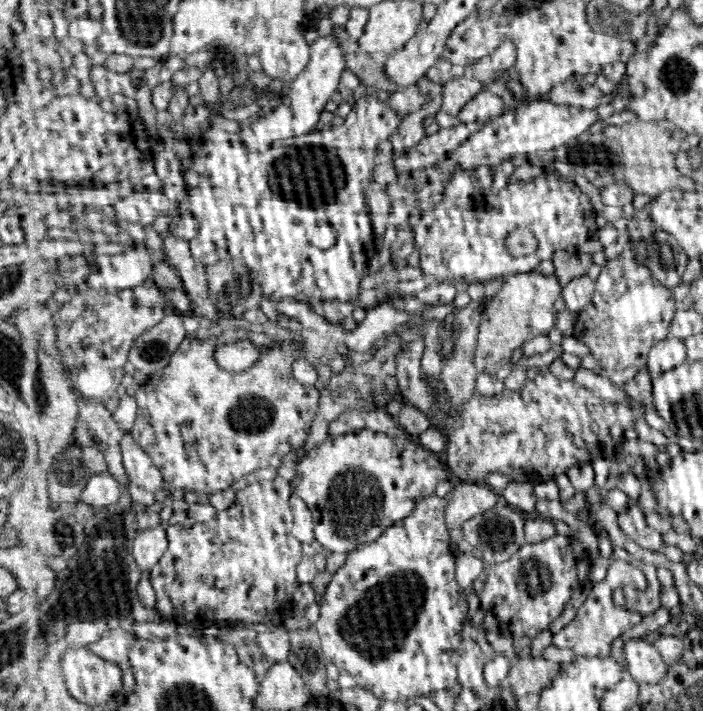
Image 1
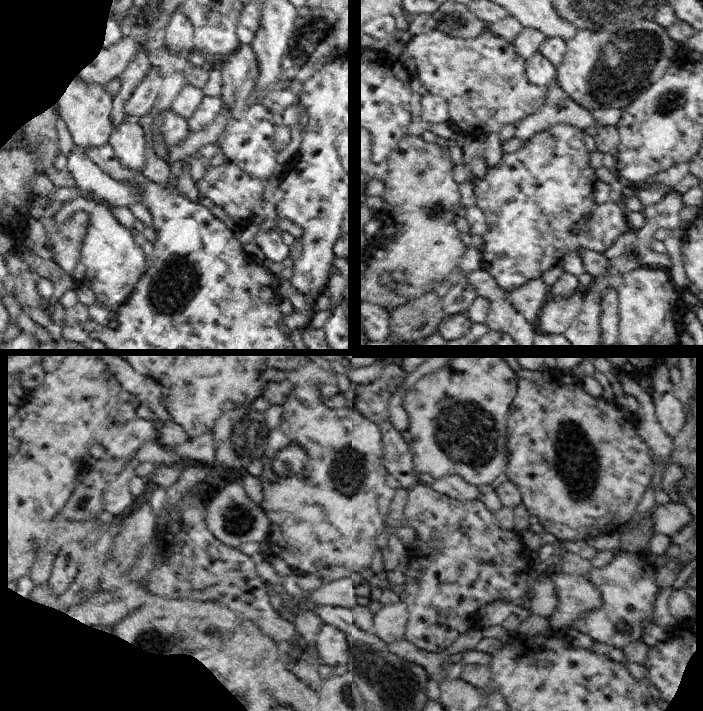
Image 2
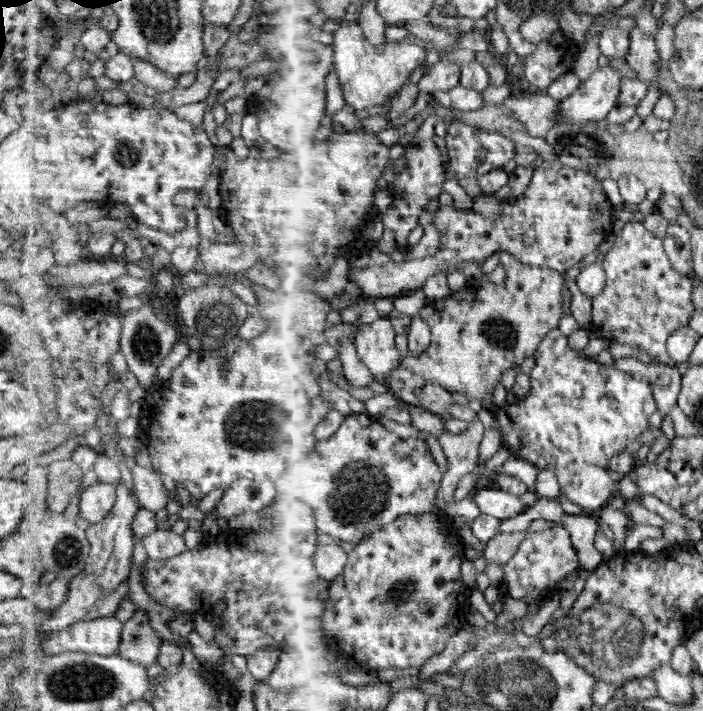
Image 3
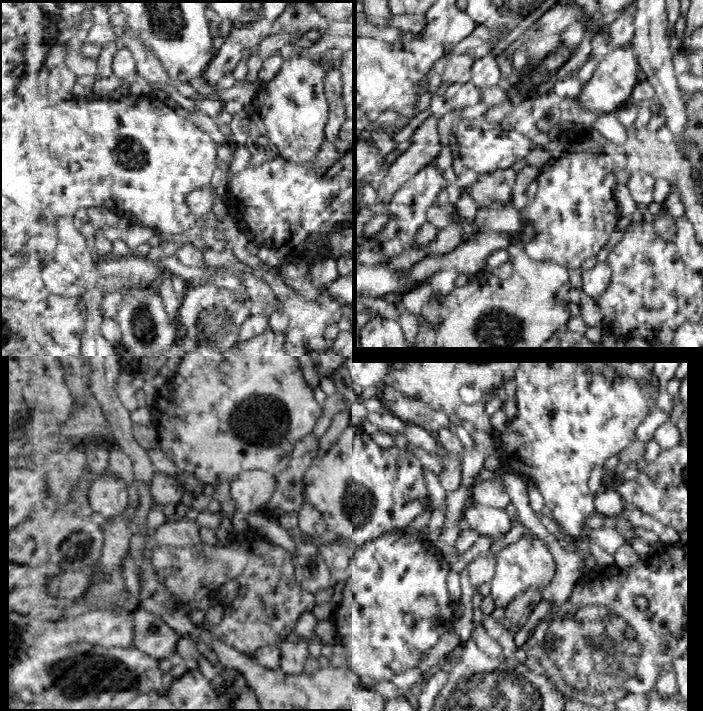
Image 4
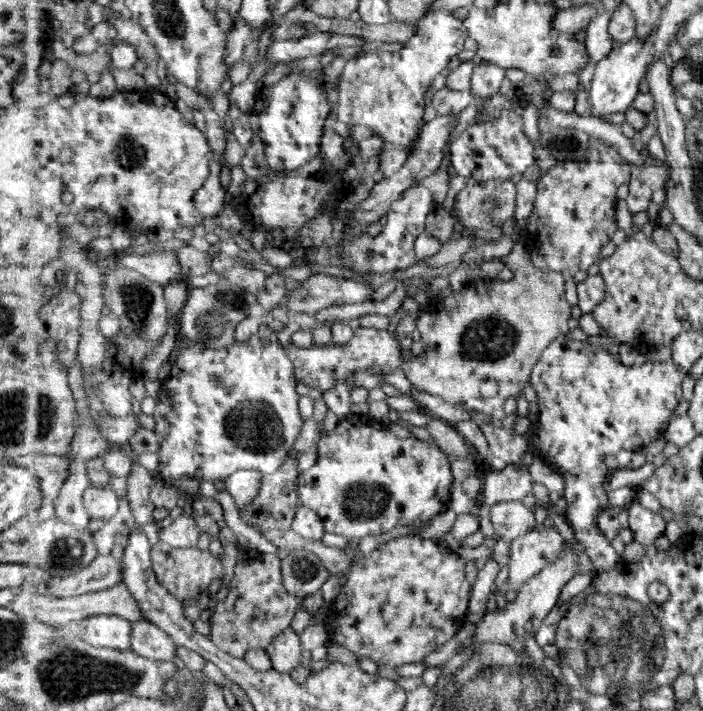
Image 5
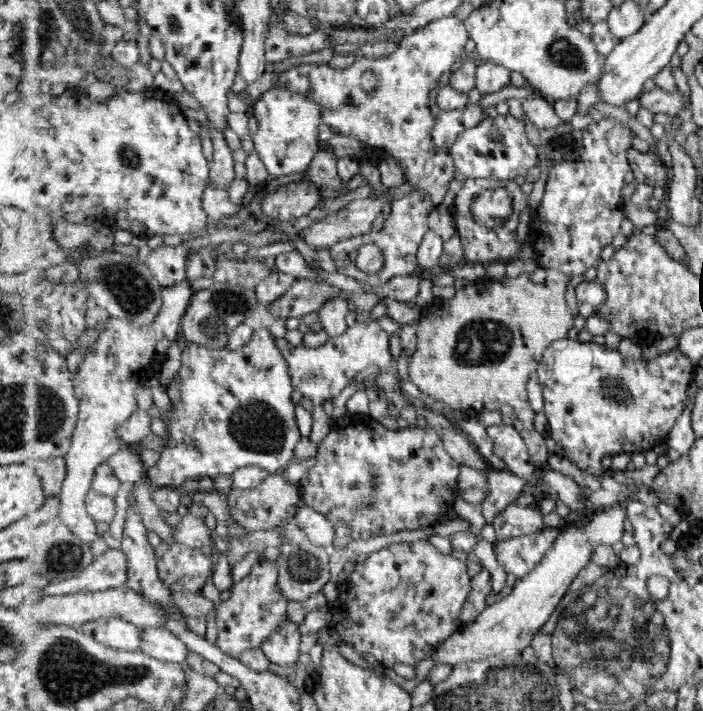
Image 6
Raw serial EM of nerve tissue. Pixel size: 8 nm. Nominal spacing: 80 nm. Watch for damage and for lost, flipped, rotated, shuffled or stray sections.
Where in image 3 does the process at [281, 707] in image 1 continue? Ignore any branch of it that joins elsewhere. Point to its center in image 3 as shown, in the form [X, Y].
[290, 675]

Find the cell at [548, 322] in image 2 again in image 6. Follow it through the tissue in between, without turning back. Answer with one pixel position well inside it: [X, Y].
[517, 521]

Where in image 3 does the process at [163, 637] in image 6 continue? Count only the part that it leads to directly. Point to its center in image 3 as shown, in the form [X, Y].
[140, 644]

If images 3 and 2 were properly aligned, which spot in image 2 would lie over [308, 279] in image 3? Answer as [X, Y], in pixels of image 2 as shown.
[267, 343]

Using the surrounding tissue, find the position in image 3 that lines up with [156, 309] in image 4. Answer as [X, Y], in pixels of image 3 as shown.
[154, 312]

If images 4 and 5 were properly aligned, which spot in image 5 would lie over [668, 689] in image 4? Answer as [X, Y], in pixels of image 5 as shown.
[685, 682]

